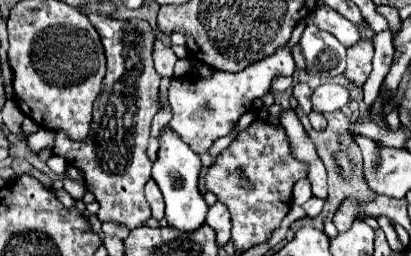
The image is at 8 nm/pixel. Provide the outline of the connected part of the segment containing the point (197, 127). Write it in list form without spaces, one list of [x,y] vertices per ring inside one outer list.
[[[284,44],[284,48],[278,48],[272,56],[258,60],[256,64],[250,64],[248,68],[234,74],[212,70],[208,78],[198,74],[172,78],[168,88],[168,102],[172,106],[170,128],[174,128],[196,154],[204,154],[216,138],[228,136],[232,132],[238,118],[244,112],[252,110],[252,102],[256,98],[262,98],[264,94],[268,94],[270,82],[276,76],[292,76],[294,68],[296,64],[292,60],[292,52],[288,44]]]

